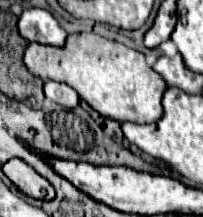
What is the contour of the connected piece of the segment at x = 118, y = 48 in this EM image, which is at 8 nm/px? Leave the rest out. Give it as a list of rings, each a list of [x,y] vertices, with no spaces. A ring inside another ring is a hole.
[[[74,33],[68,35],[64,47],[30,43],[24,53],[24,63],[32,75],[70,85],[94,111],[120,123],[154,123],[164,115],[162,95],[168,87],[166,81],[146,63],[144,53],[114,39],[96,33]]]

